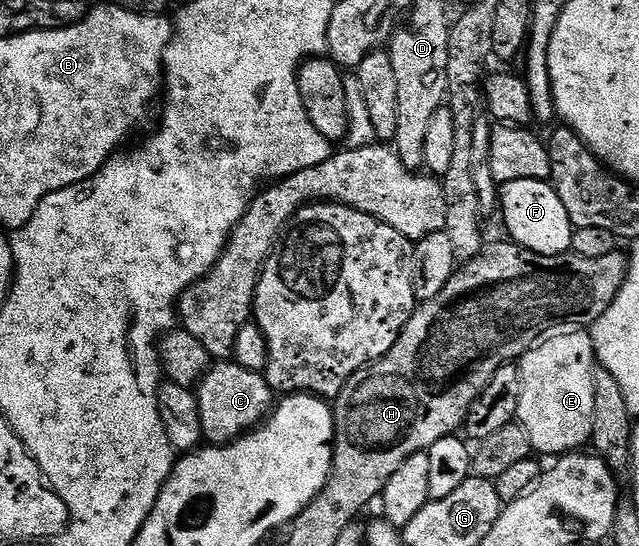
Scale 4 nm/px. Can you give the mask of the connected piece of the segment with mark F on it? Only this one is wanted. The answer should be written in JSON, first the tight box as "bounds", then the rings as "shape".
{"bounds":[500,180,574,256],"shape":[[[514,180],[505,183],[500,190],[500,213],[504,216],[504,222],[509,232],[511,241],[525,247],[527,250],[538,252],[539,255],[556,256],[567,254],[571,251],[574,227],[572,221],[563,207],[562,200],[553,189],[549,181],[538,180]]]}

